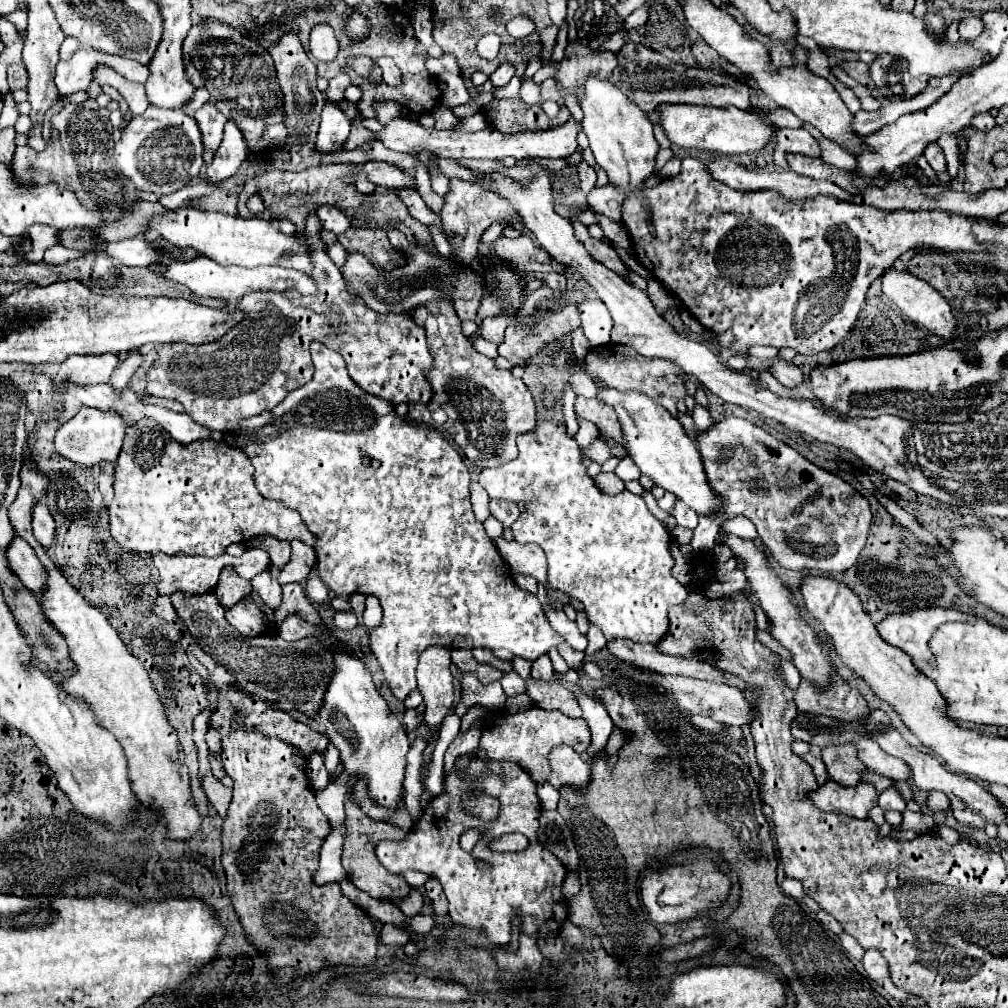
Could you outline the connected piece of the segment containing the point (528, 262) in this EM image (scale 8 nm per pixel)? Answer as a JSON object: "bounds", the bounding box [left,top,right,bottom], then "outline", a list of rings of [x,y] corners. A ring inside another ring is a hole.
{"bounds":[496,236,566,274],"outline":[[[504,236],[498,238],[496,254],[502,260],[508,260],[510,264],[514,264],[514,268],[518,268],[522,272],[540,272],[540,274],[560,272],[562,274],[566,270],[564,264],[550,258],[548,252],[528,236],[520,236],[516,240],[510,240]]]}

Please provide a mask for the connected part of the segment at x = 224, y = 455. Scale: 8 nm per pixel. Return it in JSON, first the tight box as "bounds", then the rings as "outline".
{"bounds":[108,420,316,558],"outline":[[[142,420],[126,428],[124,446],[116,460],[114,500],[108,504],[108,516],[112,538],[122,548],[132,552],[164,552],[170,556],[176,552],[186,552],[192,556],[214,558],[224,554],[226,546],[234,542],[244,544],[258,536],[272,536],[288,542],[302,540],[308,546],[316,544],[308,528],[304,528],[300,514],[290,512],[290,508],[284,508],[284,504],[276,504],[276,500],[262,498],[260,492],[256,492],[252,480],[252,462],[238,448],[214,440],[182,446],[172,440],[166,430],[154,424],[154,420]]]}

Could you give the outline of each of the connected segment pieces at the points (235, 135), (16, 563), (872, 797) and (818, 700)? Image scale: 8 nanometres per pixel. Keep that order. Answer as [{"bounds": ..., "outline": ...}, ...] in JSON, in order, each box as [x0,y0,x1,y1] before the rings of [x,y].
[{"bounds":[206,120,248,184],"outline":[[[228,120],[224,128],[224,140],[220,148],[214,152],[214,158],[206,170],[206,182],[208,184],[218,184],[222,180],[228,180],[230,176],[236,174],[240,164],[246,160],[248,148],[246,140],[242,138],[240,128],[236,128],[236,122]]]},{"bounds":[6,536,46,592],"outline":[[[14,536],[14,540],[10,542],[6,550],[6,560],[8,560],[8,568],[12,570],[12,574],[16,574],[28,590],[40,592],[46,580],[44,568],[40,568],[36,554],[32,552],[32,548],[28,548],[28,544],[24,544],[24,540]]]},{"bounds":[810,782,878,818],"outline":[[[828,782],[816,792],[810,792],[810,798],[824,812],[840,812],[852,818],[868,818],[868,812],[878,804],[878,792],[874,784],[868,782],[860,782],[852,788]]]},{"bounds":[794,680,870,722],"outline":[[[802,680],[800,688],[794,694],[798,712],[812,712],[836,718],[840,722],[854,722],[864,718],[870,708],[862,694],[850,684],[834,684],[834,690],[818,690],[810,682]]]}]

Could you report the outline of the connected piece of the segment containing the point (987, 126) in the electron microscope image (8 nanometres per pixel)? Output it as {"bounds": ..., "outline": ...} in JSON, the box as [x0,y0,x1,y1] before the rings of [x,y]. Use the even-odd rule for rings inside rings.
{"bounds":[970,112,996,132],"outline":[[[980,112],[980,114],[976,114],[972,118],[970,126],[974,130],[978,130],[978,132],[988,132],[988,130],[992,130],[996,126],[996,120],[994,120],[994,116],[990,112]]]}

